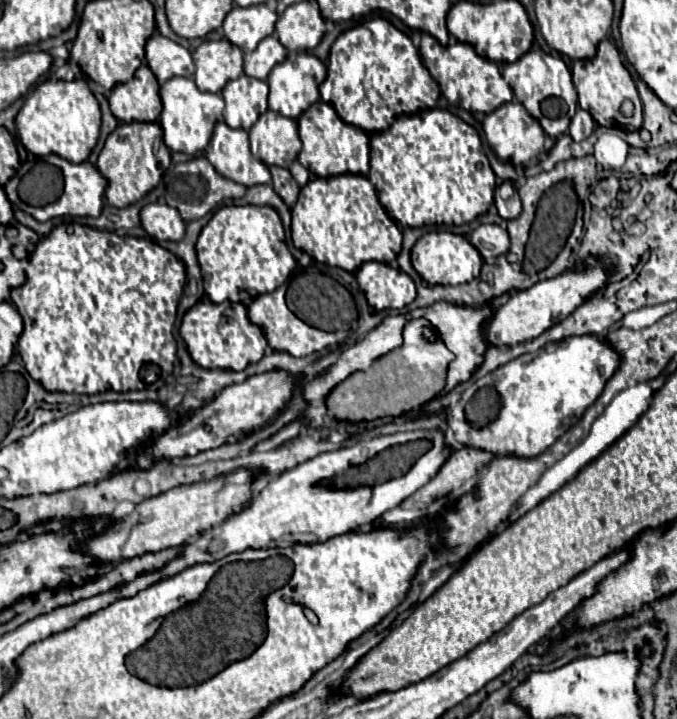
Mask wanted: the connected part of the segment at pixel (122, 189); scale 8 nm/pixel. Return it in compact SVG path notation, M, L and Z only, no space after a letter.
M129 122L119 124L107 138L97 168L107 178L105 198L115 208L125 208L141 200L147 192L151 192L159 182L163 172L171 162L171 152L163 144L163 130L157 122Z

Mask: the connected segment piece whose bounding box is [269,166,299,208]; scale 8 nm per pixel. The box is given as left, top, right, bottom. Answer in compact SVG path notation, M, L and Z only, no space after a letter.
M271 166L271 176L273 176L273 190L283 198L283 202L291 208L297 202L299 196L299 184L293 180L293 176L289 174L289 170L279 168L279 166Z

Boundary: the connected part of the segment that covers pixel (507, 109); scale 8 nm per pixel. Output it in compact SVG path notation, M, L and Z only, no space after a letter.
M517 100L507 102L505 106L499 106L491 114L487 114L483 120L483 132L493 152L509 164L525 164L531 158L535 158L539 152L543 152L545 132L541 130L539 122Z

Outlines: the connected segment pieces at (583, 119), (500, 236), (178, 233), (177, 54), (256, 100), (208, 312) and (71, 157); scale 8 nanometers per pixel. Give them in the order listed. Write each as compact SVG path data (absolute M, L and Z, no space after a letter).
M579 108L579 110L577 110L577 114L575 114L575 116L573 116L573 120L571 120L569 134L571 134L571 138L573 138L575 142L581 142L581 140L585 140L585 138L589 138L589 136L591 136L593 126L595 126L595 122L593 122L591 114Z
M481 224L471 232L469 240L483 258L501 256L509 250L509 234L497 224Z
M159 202L147 204L141 210L141 226L145 228L149 236L161 242L163 240L179 242L185 236L185 222L177 214L177 210L173 210L167 204L159 204Z
M155 32L149 38L145 50L147 50L147 64L153 70L153 74L157 76L159 84L167 82L173 76L193 78L195 66L193 66L191 54L177 42Z
M239 76L227 82L221 96L225 100L225 124L231 128L249 130L257 118L268 110L269 86L251 76Z
M197 302L183 316L179 332L189 348L191 358L203 368L245 370L249 364L259 362L267 348L267 338L263 336L263 330L249 322L247 308L241 302Z
M45 80L29 94L15 122L19 140L35 156L57 154L69 162L85 162L99 138L101 110L85 80Z

